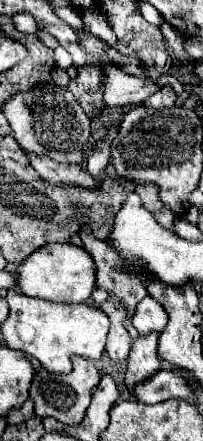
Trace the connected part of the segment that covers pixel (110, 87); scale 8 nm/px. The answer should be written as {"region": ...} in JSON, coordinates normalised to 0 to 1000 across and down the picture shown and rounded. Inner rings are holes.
{"region":[[[512,145],[512,231],[532,240],[690,236],[768,204],[768,190],[611,168],[591,154],[552,145]]]}

